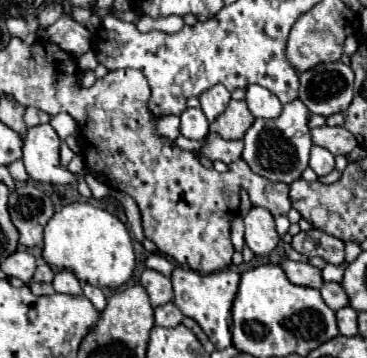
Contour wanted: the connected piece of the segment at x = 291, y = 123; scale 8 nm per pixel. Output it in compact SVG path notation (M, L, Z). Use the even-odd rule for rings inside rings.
M290 101L284 105L284 111L276 119L256 119L244 135L242 159L254 169L254 173L266 177L274 183L294 183L300 179L302 171L308 167L308 153L312 147L310 127L308 127L308 109L302 101Z

